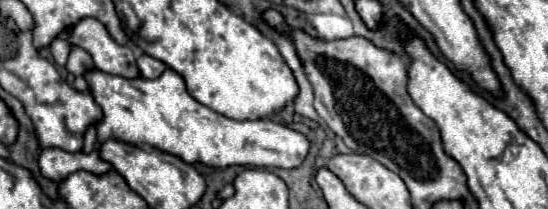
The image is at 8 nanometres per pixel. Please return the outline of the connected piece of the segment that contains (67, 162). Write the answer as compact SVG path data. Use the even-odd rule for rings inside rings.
M59 148L41 150L39 156L41 174L53 182L63 182L67 176L75 174L77 170L87 170L95 176L103 176L111 172L111 166L99 158L99 154L69 154Z

